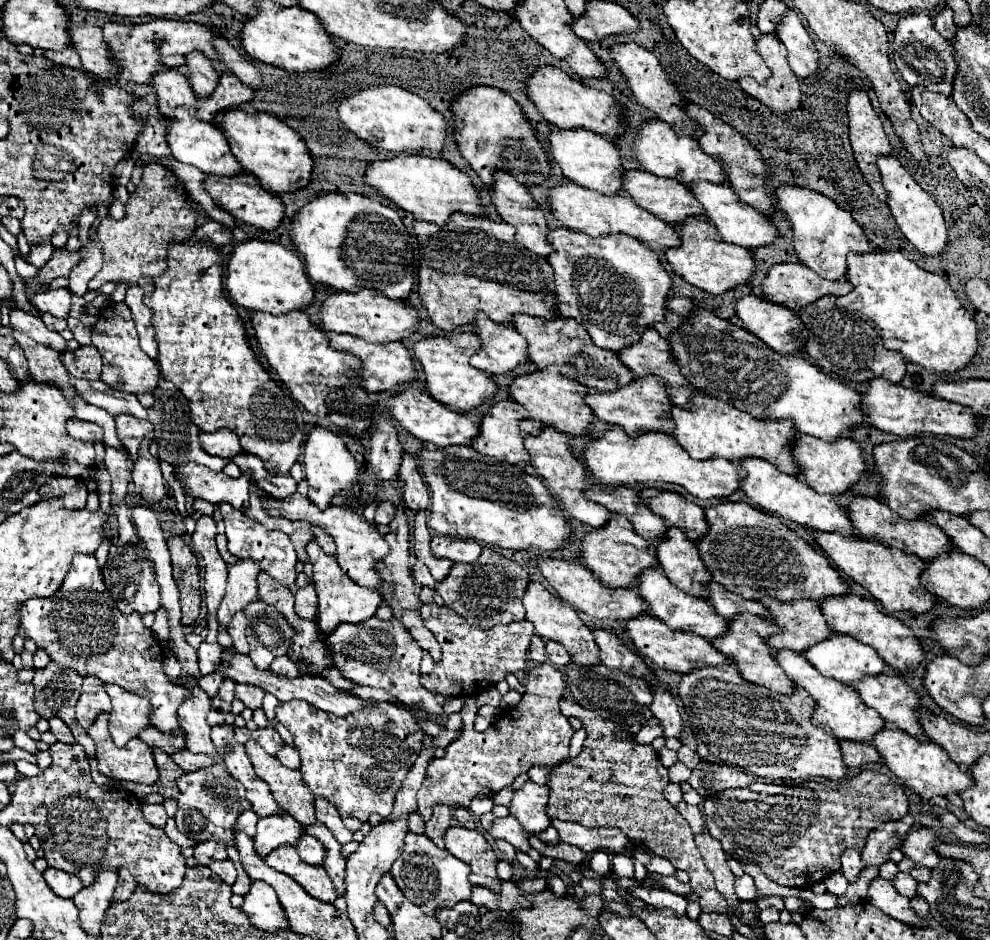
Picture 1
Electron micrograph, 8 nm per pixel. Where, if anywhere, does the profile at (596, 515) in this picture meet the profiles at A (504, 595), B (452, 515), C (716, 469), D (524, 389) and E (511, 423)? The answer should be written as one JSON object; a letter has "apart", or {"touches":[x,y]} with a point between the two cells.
{"A":"apart","B":{"touches":[553,496]},"C":{"touches":[584,464]},"D":{"touches":[547,425]},"E":{"touches":[526,449]}}

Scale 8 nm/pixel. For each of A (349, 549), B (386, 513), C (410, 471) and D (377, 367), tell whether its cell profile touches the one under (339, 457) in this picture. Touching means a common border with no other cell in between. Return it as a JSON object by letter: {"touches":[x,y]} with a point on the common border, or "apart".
{"A":{"touches":[316,505]},"B":"apart","C":"apart","D":"apart"}

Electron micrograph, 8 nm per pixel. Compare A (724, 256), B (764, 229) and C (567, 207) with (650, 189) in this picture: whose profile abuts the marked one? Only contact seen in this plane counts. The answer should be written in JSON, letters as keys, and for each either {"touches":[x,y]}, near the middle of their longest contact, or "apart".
{"A":{"touches":[687,217]},"B":{"touches":[697,200]},"C":{"touches":[645,209]}}

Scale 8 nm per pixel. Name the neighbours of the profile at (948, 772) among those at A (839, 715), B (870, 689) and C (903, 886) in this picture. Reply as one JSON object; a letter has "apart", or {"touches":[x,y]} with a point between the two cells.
{"A":{"touches":[876,733]},"B":{"touches":[907,733]},"C":"apart"}

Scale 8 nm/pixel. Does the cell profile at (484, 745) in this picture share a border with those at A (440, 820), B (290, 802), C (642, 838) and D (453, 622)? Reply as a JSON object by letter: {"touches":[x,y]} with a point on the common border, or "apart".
{"A":{"touches":[436,805]},"B":"apart","C":{"touches":[559,703]},"D":{"touches":[526,672]}}

